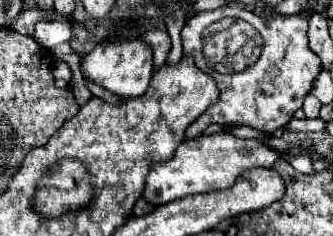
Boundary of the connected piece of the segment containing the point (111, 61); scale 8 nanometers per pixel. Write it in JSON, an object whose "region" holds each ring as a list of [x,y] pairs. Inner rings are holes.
{"region":[[[127,34],[121,42],[97,44],[83,60],[81,74],[85,82],[97,84],[119,98],[137,98],[147,90],[147,84],[153,74],[153,56],[151,50],[135,38],[135,34]]]}

